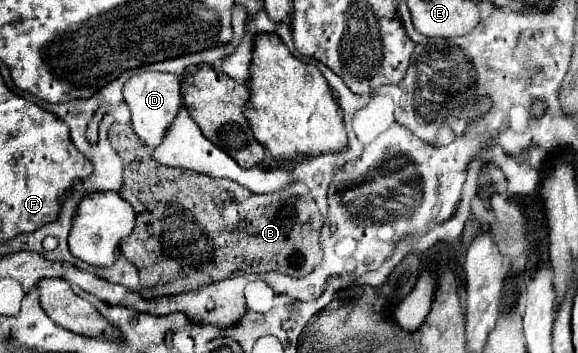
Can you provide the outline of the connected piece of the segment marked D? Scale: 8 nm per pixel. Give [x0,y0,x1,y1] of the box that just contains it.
[123,71,183,149]

